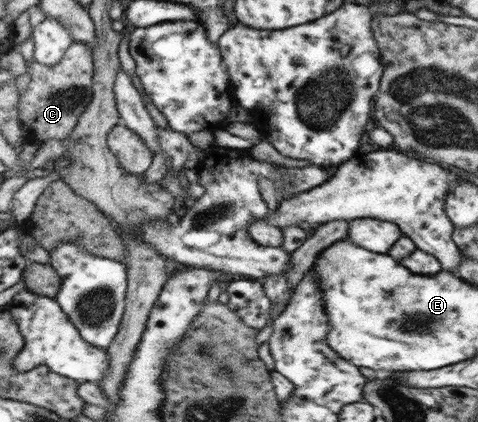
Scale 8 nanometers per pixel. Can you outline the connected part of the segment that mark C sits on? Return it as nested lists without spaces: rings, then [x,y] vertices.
[[[74,42],[62,60],[54,66],[42,66],[32,61],[28,92],[20,96],[19,121],[26,137],[45,141],[46,139],[68,138],[78,125],[78,117],[84,113],[91,100],[91,83],[94,71],[92,47]]]

